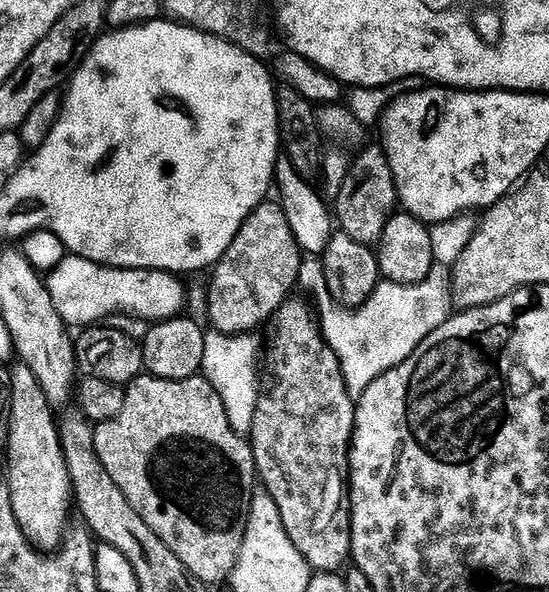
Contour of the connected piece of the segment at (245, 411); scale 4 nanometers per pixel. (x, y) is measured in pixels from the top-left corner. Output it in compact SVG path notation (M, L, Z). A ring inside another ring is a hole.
M215 331L205 332L204 342L206 351L204 352L204 367L202 370L203 377L208 380L218 391L222 399L222 407L226 407L226 419L230 419L230 427L241 435L251 434L252 420L256 410L256 398L258 396L258 385L256 389L256 368L262 365L262 345L255 341L252 335L229 335L227 333L217 333Z

